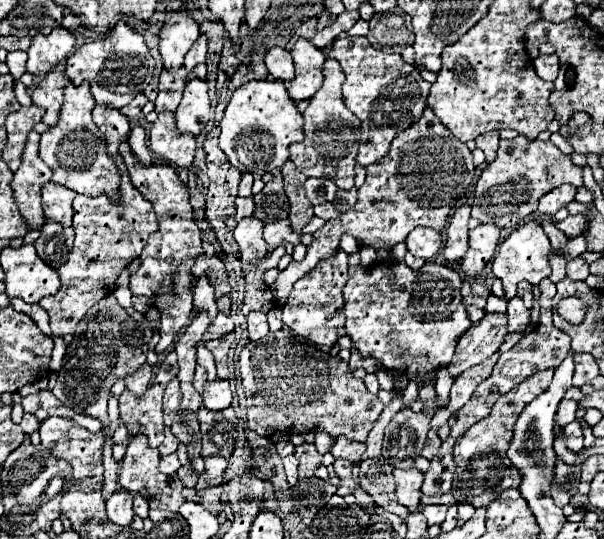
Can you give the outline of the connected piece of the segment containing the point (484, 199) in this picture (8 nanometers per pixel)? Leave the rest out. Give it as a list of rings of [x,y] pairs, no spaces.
[[[516,136],[512,140],[500,140],[496,160],[480,174],[474,186],[472,218],[480,222],[492,222],[498,228],[514,230],[538,208],[542,194],[550,192],[560,184],[582,186],[582,168],[572,164],[570,156],[562,154],[552,142],[528,140],[526,136]]]

